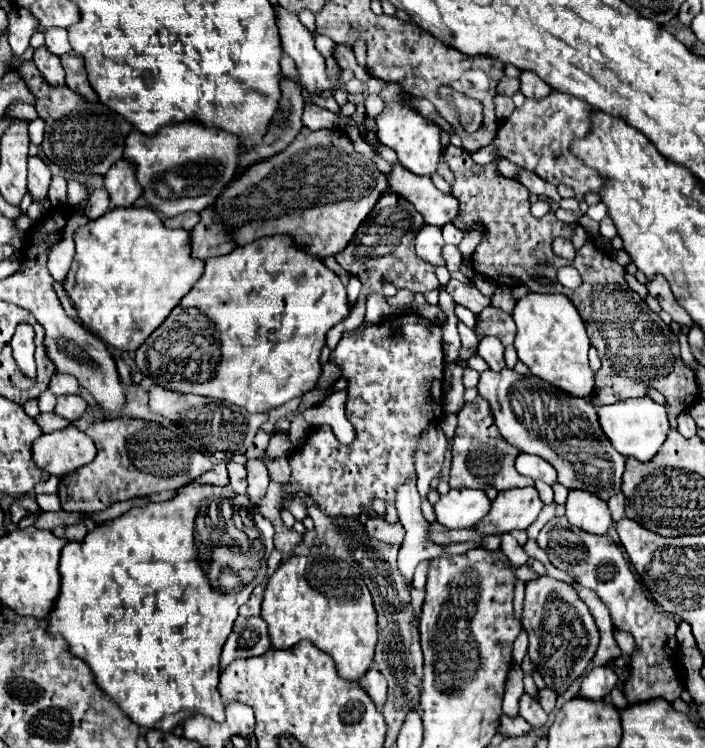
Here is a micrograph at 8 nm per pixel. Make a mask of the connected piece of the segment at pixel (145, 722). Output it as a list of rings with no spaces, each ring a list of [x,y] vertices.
[[[186,486],[182,490],[178,490],[176,498],[168,500],[168,502],[150,502],[144,508],[132,508],[130,512],[122,514],[116,520],[104,522],[102,528],[94,528],[88,532],[86,540],[82,544],[72,544],[68,542],[62,548],[62,556],[60,556],[60,592],[58,592],[58,600],[54,600],[54,606],[48,614],[48,628],[46,632],[50,632],[52,636],[60,634],[66,642],[68,642],[68,650],[70,654],[74,654],[76,658],[84,660],[94,676],[96,686],[110,696],[122,712],[130,718],[134,718],[134,722],[140,728],[146,730],[162,730],[162,732],[172,732],[182,720],[202,714],[208,716],[216,722],[224,722],[226,714],[224,714],[224,704],[220,700],[218,694],[218,678],[220,678],[220,652],[222,646],[226,644],[230,632],[232,632],[232,624],[238,616],[238,608],[250,598],[250,586],[238,590],[238,592],[230,592],[230,594],[220,594],[214,592],[214,588],[210,588],[210,582],[206,576],[202,576],[202,570],[198,568],[198,552],[194,546],[194,532],[196,532],[196,516],[202,508],[202,502],[212,502],[214,494],[222,494],[222,490],[212,490],[218,486]]]

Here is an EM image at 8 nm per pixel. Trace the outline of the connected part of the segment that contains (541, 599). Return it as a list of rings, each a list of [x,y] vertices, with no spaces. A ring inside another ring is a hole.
[[[540,576],[538,580],[526,582],[524,618],[522,624],[530,638],[528,654],[542,674],[548,688],[562,694],[576,678],[580,678],[598,648],[598,628],[588,606],[580,600],[578,592],[562,580]]]

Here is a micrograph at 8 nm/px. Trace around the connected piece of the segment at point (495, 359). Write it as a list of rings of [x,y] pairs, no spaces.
[[[484,336],[478,346],[478,354],[488,362],[492,370],[502,370],[504,368],[504,346],[496,336]]]

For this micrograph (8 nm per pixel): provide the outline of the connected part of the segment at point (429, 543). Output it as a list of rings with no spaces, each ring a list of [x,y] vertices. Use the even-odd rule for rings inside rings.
[[[408,480],[402,488],[398,488],[398,500],[396,500],[396,510],[398,510],[398,516],[400,516],[400,524],[404,526],[406,530],[406,538],[400,546],[400,552],[398,552],[398,570],[402,572],[402,576],[406,580],[412,580],[414,576],[414,570],[416,566],[422,562],[422,560],[428,560],[428,558],[434,558],[438,554],[442,554],[442,550],[446,552],[466,552],[470,548],[476,548],[480,544],[476,542],[464,542],[464,544],[454,544],[454,546],[440,546],[432,540],[430,536],[430,524],[426,522],[426,518],[422,516],[420,512],[420,496],[418,496],[418,490],[416,490],[416,480]]]

